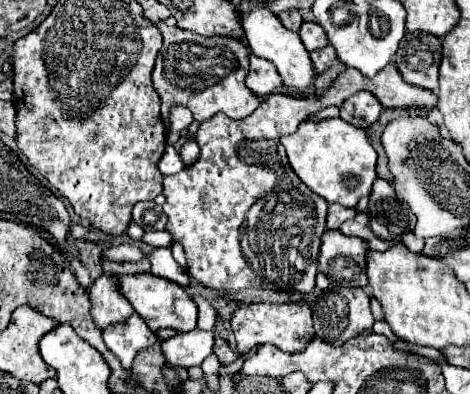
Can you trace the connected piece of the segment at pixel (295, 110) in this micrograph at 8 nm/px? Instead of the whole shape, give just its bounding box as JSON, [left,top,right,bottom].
[162,63,438,291]

